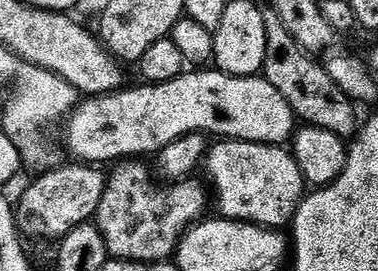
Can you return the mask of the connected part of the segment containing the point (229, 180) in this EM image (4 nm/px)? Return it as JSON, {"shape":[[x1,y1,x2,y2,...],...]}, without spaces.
{"shape":[[219,139,208,148,205,169,206,165,207,173,215,184,215,193,219,196,219,209,223,212,220,214,228,221,245,221,248,225,261,225,264,229,279,231,290,226,297,207,303,202,305,196,303,176,294,156,282,145]]}

